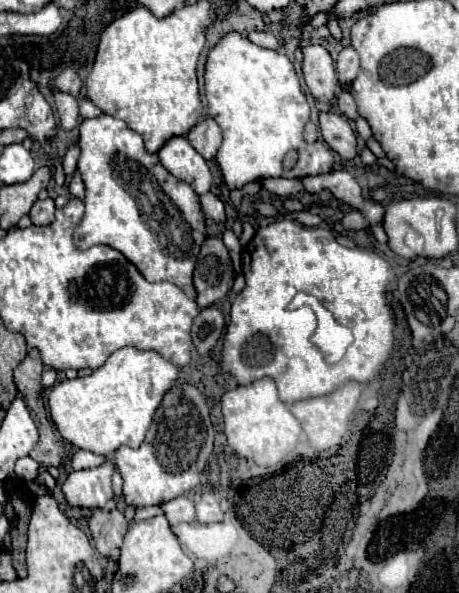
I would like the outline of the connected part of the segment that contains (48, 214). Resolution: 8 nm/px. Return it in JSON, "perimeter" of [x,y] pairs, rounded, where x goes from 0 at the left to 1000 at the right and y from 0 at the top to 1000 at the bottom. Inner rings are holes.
{"perimeter":[[[100,334],[100,337],[83,337],[70,354],[65,354],[65,371],[78,381],[105,381],[118,374],[118,337]]]}

